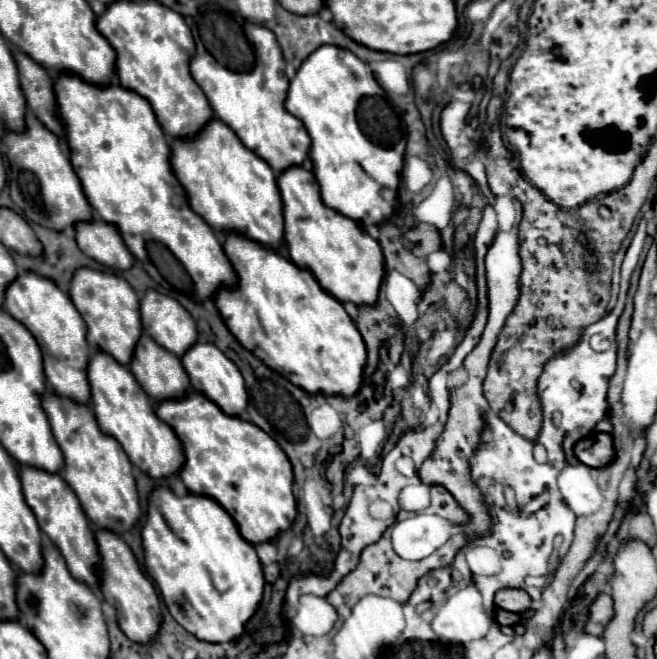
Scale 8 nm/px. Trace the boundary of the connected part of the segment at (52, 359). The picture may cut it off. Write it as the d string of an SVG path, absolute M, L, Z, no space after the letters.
M22 274L8 286L4 310L12 318L22 322L36 338L44 356L44 372L52 390L56 394L62 394L64 398L74 398L74 402L88 404L90 386L86 382L86 362L90 358L90 346L86 342L86 324L68 294L64 294L48 278Z

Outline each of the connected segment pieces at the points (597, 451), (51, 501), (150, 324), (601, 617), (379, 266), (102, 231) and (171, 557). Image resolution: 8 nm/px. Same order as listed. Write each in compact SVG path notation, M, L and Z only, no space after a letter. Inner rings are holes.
M596 434L590 436L582 442L576 444L574 448L576 456L580 462L584 462L590 468L598 468L598 466L606 466L614 460L614 442L610 438L610 434Z
M20 466L20 480L22 480L26 504L36 514L42 532L66 558L66 564L70 566L70 574L74 574L74 578L78 578L80 582L86 582L92 590L98 590L98 574L94 574L94 562L98 562L98 554L94 554L94 550L98 550L98 546L94 546L94 530L78 498L74 498L70 486L66 486L60 474L48 474L44 470L28 468L28 466Z
M148 290L140 302L140 314L144 332L178 358L186 346L194 346L198 340L196 322L186 312L186 308L170 296Z
M600 594L596 602L590 606L586 632L592 636L602 636L610 618L614 618L614 600L610 598L610 594Z
M292 166L278 178L284 202L288 254L296 266L310 270L322 290L336 300L354 302L356 306L374 302L384 278L382 248L358 222L328 208L316 184L314 174L302 166Z
M102 220L76 224L76 242L86 256L108 268L130 270L134 264L134 256L122 242L118 230Z
M158 488L152 492L150 496L150 504L148 504L148 518L146 518L146 524L142 528L142 542L144 542L144 552L146 552L146 570L150 574L150 578L156 582L170 614L174 616L174 620L186 628L190 634L194 634L198 640L204 640L204 642L232 642L236 638L240 638L244 634L244 626L246 622L254 616L254 612L258 610L258 604L262 600L262 594L264 594L264 574L262 574L262 564L258 560L258 554L254 550L254 546L250 542L246 542L240 534L238 534L238 526L234 522L234 518L230 518L230 514L218 504L214 502L212 498L208 496L196 496L196 494L188 494L184 498L176 496L172 490L168 488Z

